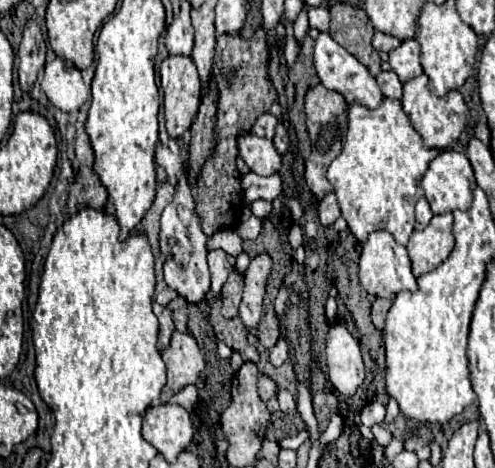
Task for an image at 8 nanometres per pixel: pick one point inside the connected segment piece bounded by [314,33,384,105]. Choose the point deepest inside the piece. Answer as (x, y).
(337, 69)

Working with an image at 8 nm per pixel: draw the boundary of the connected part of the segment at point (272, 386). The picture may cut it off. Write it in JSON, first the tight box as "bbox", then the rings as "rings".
{"bbox":[258,375,278,401],"rings":[[[262,375],[262,379],[258,381],[258,391],[260,391],[260,397],[268,401],[278,391],[278,385],[268,375]]]}

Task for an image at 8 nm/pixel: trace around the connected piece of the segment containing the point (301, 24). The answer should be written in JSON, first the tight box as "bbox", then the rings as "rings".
{"bbox":[294,13,308,45],"rings":[[[300,13],[298,15],[298,19],[294,21],[294,39],[298,41],[298,45],[302,43],[302,39],[306,37],[306,33],[308,33],[308,17],[306,17],[306,13]]]}

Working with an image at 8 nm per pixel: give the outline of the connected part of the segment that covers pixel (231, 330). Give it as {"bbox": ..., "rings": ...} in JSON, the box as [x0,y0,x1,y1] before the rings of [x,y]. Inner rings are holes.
{"bbox":[210,295,260,363],"rings":[[[220,295],[212,301],[212,311],[210,311],[210,323],[214,327],[214,333],[218,337],[218,341],[226,343],[232,351],[238,351],[242,355],[244,361],[254,361],[258,363],[260,355],[256,351],[256,347],[248,341],[248,329],[246,325],[240,321],[240,317],[236,315],[234,319],[224,319],[220,315],[220,305],[222,305],[222,299]]]}

